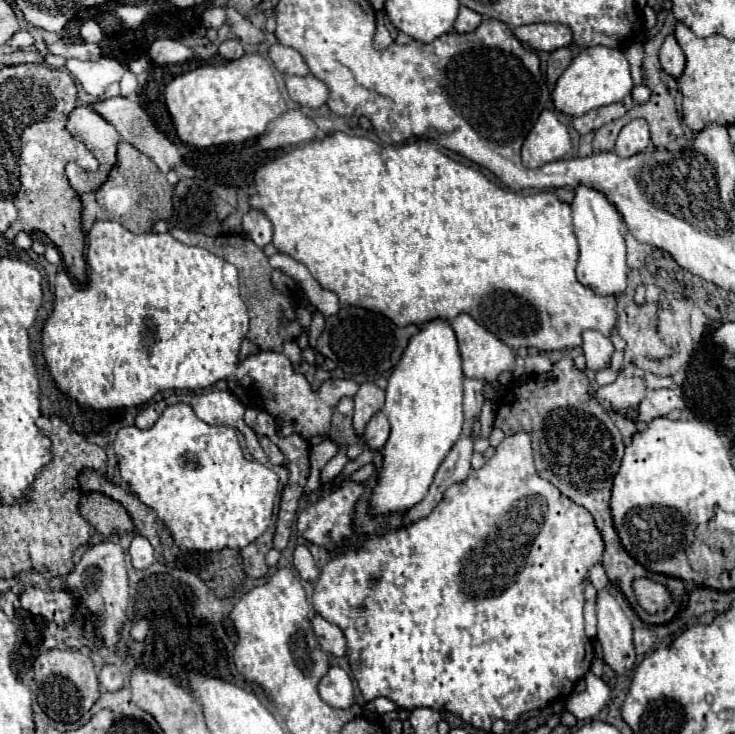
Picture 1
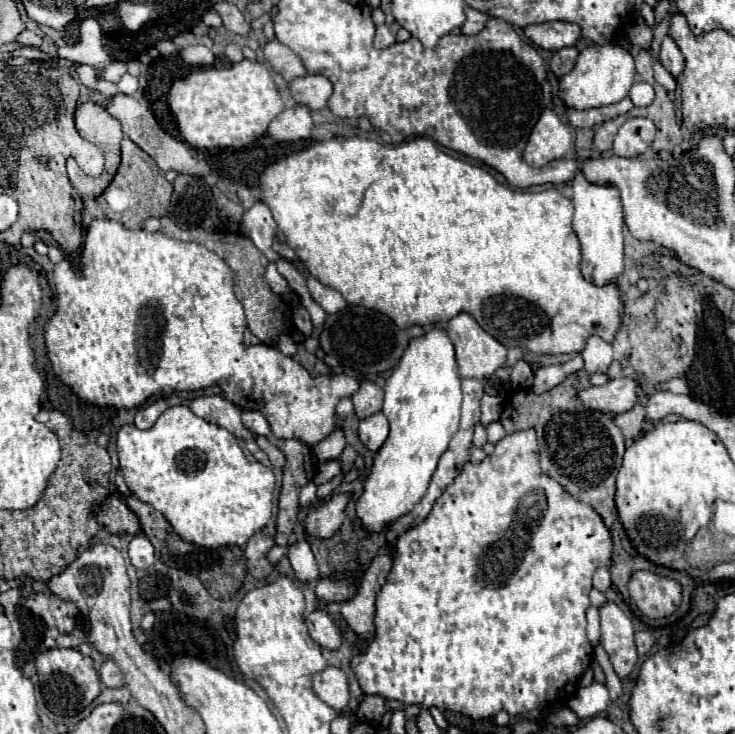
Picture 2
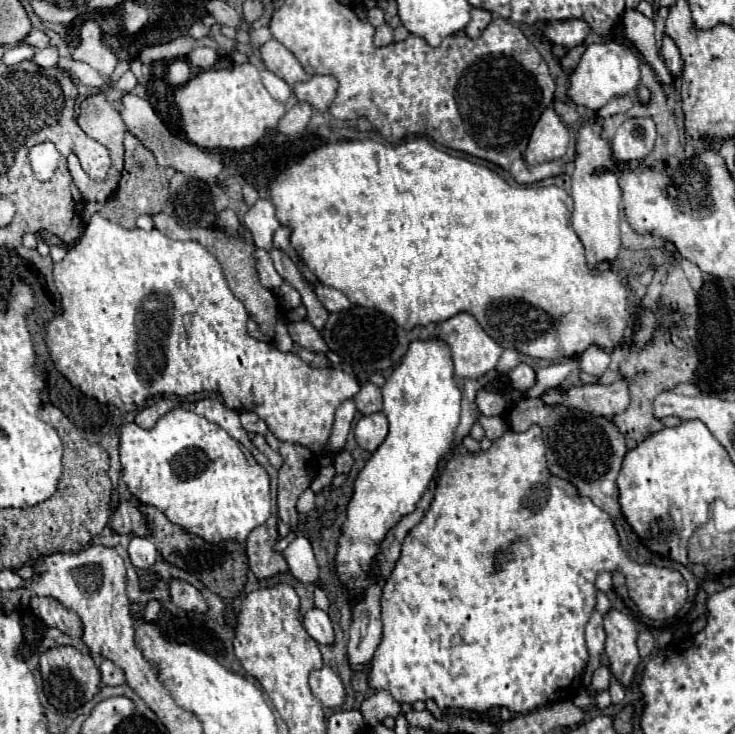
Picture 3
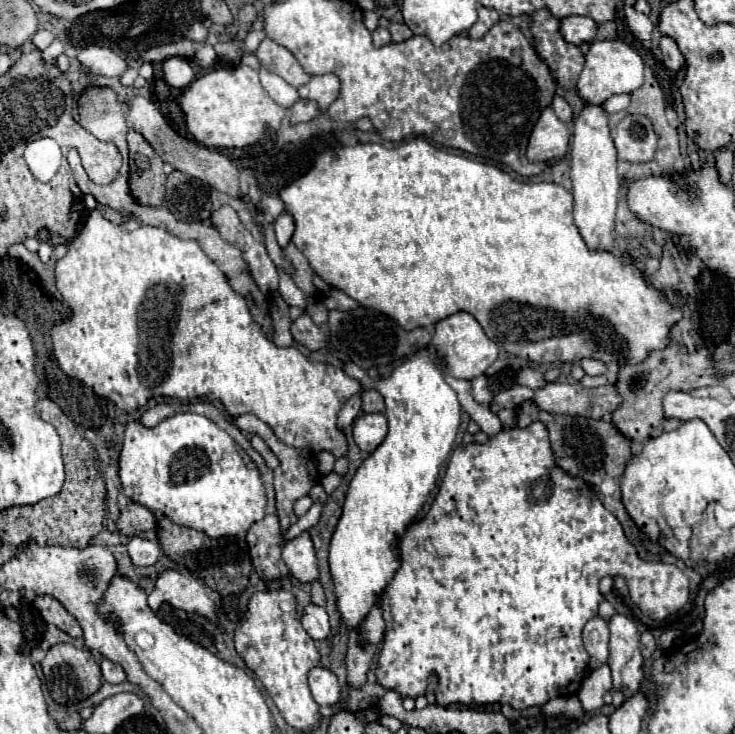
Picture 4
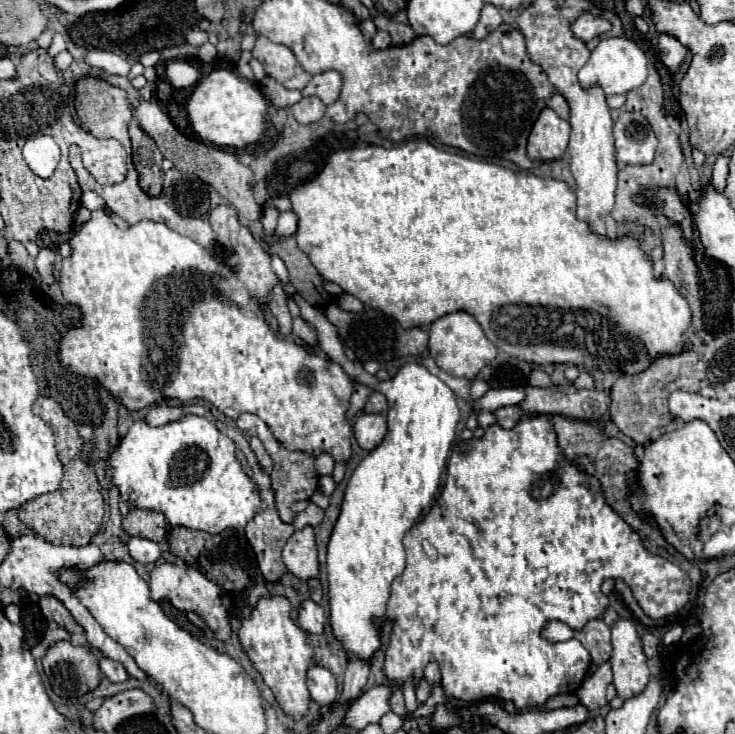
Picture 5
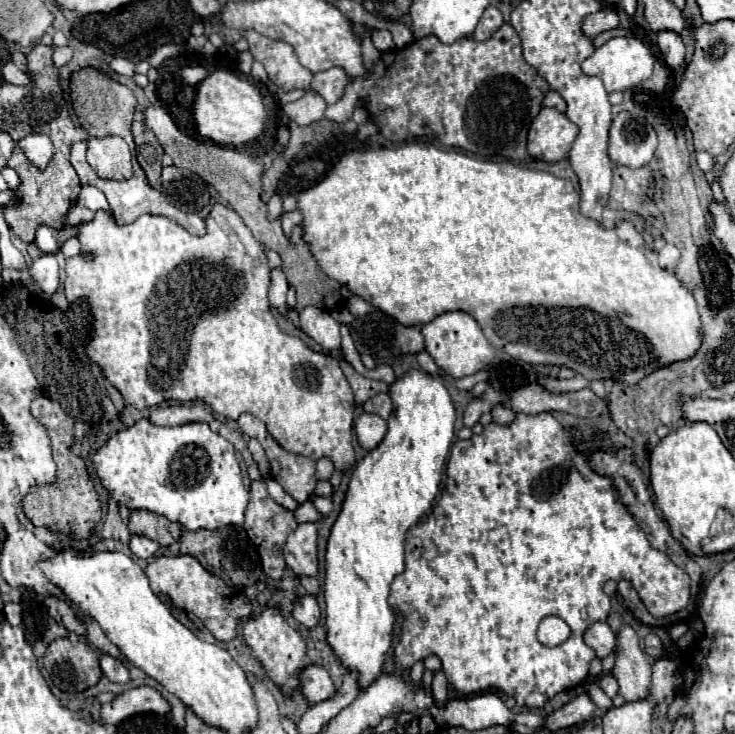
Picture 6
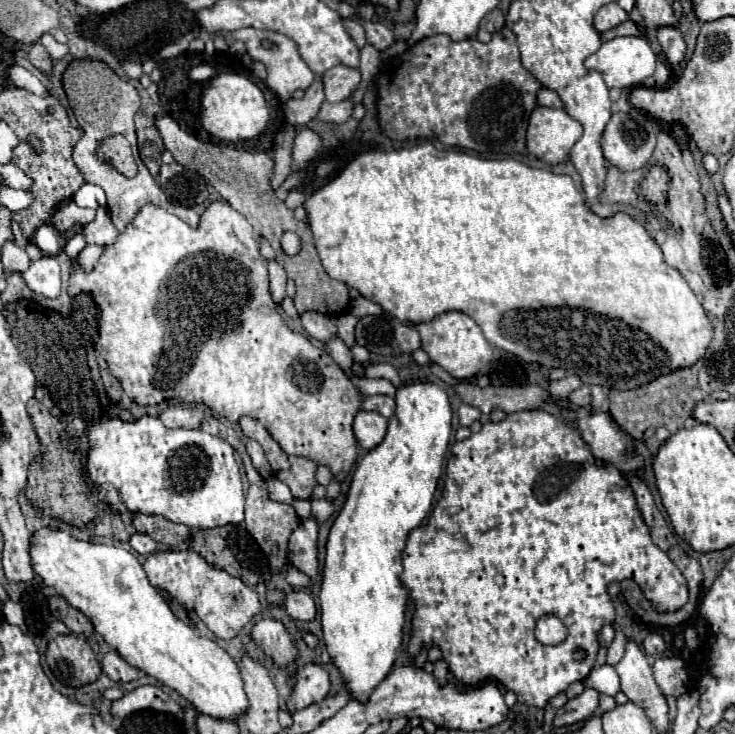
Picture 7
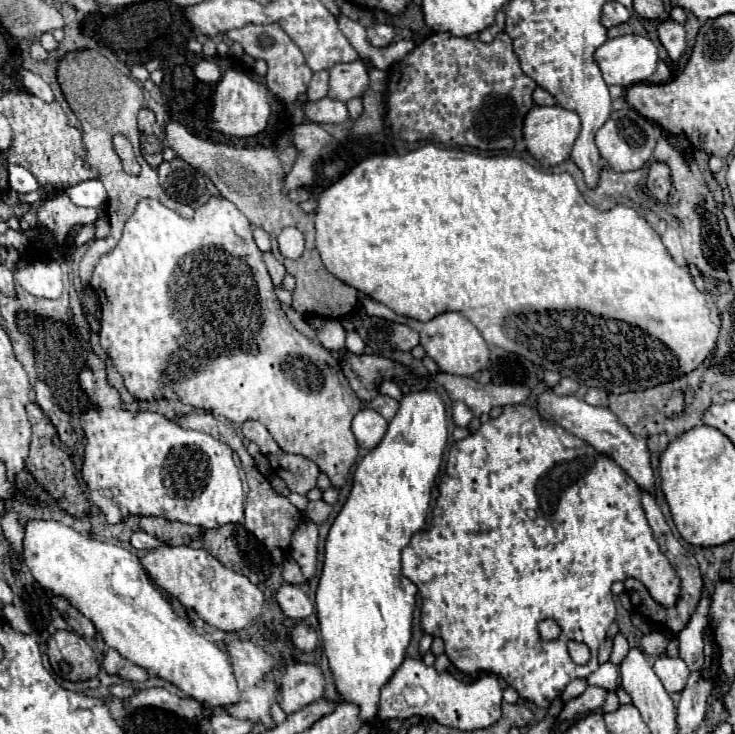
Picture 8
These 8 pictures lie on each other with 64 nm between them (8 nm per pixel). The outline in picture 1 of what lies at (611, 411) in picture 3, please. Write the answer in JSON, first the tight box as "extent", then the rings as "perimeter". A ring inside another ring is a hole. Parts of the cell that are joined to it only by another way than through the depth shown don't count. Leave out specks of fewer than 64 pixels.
{"extent":[592,374,646,412],"perimeter":[[[618,374],[612,384],[600,386],[596,392],[592,392],[592,398],[596,398],[600,404],[608,402],[614,412],[628,412],[642,402],[644,390],[646,386],[642,378],[624,378]]]}

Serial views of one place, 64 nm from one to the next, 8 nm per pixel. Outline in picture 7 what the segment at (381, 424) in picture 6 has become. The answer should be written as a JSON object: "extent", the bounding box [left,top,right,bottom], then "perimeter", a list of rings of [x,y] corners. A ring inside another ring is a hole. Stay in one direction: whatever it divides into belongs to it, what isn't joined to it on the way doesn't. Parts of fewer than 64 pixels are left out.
{"extent":[354,410,388,450],"perimeter":[[[360,410],[354,418],[354,436],[364,450],[372,450],[386,436],[386,426],[388,420],[378,412]]]}

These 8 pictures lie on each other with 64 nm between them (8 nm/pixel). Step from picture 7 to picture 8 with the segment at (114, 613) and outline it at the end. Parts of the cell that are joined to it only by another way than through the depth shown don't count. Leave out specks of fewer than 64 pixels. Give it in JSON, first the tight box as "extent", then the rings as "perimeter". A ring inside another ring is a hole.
{"extent":[22,520,240,710],"perimeter":[[[28,520],[24,526],[24,548],[22,564],[32,572],[36,582],[50,590],[56,596],[66,598],[74,608],[78,608],[92,624],[98,634],[104,638],[106,646],[116,648],[130,662],[146,668],[150,674],[156,674],[172,684],[176,684],[186,696],[200,700],[208,710],[216,706],[230,706],[240,700],[236,678],[232,674],[230,658],[214,642],[202,638],[188,620],[182,620],[174,614],[164,596],[156,590],[154,582],[142,568],[136,554],[126,548],[92,540],[90,534],[80,534],[70,526],[64,526],[56,520]]]}

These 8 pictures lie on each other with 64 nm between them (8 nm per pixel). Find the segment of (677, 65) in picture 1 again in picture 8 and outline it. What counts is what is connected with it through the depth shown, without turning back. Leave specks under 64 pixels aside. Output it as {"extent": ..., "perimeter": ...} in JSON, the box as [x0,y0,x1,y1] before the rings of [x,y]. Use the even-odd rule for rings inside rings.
{"extent":[658,20,686,62],"perimeter":[[[664,20],[658,24],[658,36],[662,46],[668,50],[668,56],[676,62],[684,48],[686,48],[686,30],[682,24],[674,22],[674,20]]]}

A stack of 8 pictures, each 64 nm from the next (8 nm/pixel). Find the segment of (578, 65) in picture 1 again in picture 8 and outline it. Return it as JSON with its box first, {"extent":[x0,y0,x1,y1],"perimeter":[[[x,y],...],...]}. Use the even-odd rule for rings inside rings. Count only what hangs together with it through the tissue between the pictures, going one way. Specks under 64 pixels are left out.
{"extent":[594,34,658,88],"perimeter":[[[638,34],[610,38],[594,56],[606,84],[618,84],[622,88],[646,82],[658,64],[658,48],[650,38]]]}

